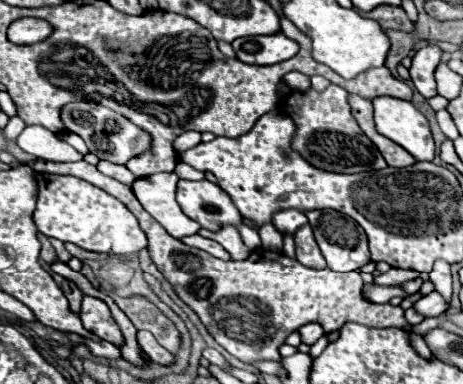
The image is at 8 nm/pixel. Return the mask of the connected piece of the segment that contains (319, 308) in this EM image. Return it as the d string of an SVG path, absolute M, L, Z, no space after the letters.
M36 160L32 168L36 172L80 176L82 180L88 180L90 184L118 198L138 218L138 224L148 238L146 248L150 252L152 262L170 282L178 298L198 314L210 336L214 336L214 340L224 350L228 350L242 362L250 364L254 360L278 360L278 348L284 344L284 340L308 322L318 322L326 334L340 330L346 322L360 322L364 326L376 328L412 328L406 322L404 310L400 306L372 304L362 296L360 272L338 274L330 272L330 268L314 270L302 266L294 258L288 258L284 252L272 252L264 248L250 252L250 256L242 262L224 262L172 238L140 206L140 202L136 202L136 196L130 186L104 176L96 170L96 166L84 160L68 164Z

